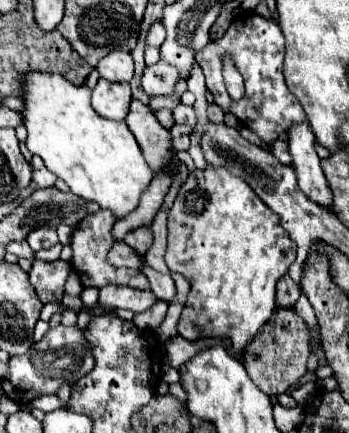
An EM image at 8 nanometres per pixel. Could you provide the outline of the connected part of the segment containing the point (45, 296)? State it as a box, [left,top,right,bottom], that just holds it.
[28,260,70,302]

